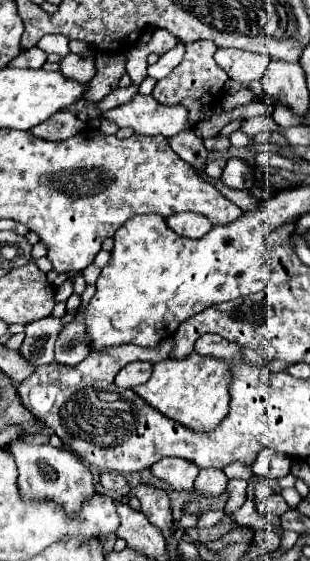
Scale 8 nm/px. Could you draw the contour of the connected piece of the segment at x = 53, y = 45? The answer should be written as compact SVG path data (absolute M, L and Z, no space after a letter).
M44 35L40 41L38 41L38 47L46 53L58 53L60 57L68 55L70 49L68 49L68 39L62 37L62 35Z

